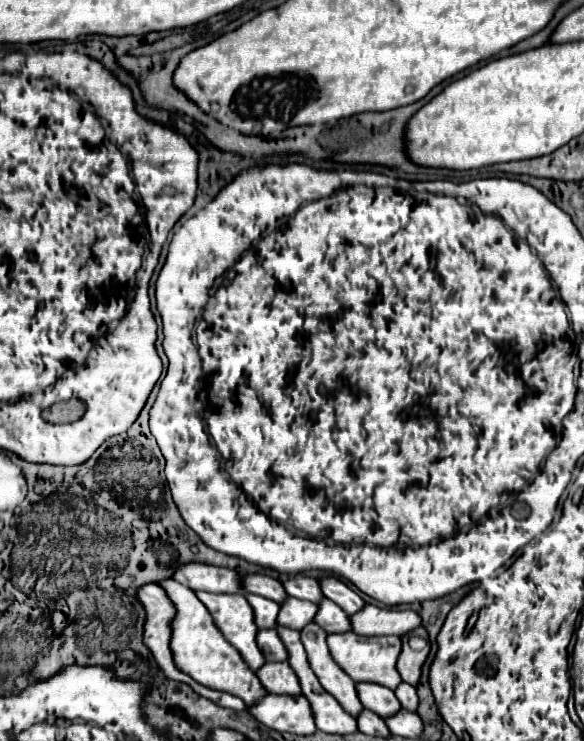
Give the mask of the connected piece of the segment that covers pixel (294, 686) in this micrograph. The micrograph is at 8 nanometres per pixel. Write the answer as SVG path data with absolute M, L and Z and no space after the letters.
M266 662L262 670L256 672L266 692L272 694L300 694L300 682L294 670L286 662Z

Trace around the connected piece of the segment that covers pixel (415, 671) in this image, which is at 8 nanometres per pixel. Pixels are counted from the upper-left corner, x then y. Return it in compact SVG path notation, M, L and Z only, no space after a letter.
M406 634L406 638L402 638L402 652L400 652L400 656L398 656L396 670L400 672L400 678L402 678L404 682L416 686L418 680L420 680L422 664L424 664L424 660L428 658L430 648L424 648L424 650L420 650L420 652L412 650L412 648L408 646L408 638L410 638L410 636L412 636L412 634Z

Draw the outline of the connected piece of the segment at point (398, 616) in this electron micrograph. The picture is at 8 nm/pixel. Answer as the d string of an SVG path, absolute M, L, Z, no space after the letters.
M366 604L350 616L350 624L360 636L402 636L420 626L420 616L412 610L388 610Z

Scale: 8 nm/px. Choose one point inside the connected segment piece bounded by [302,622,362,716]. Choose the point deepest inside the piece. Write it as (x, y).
(333, 679)

